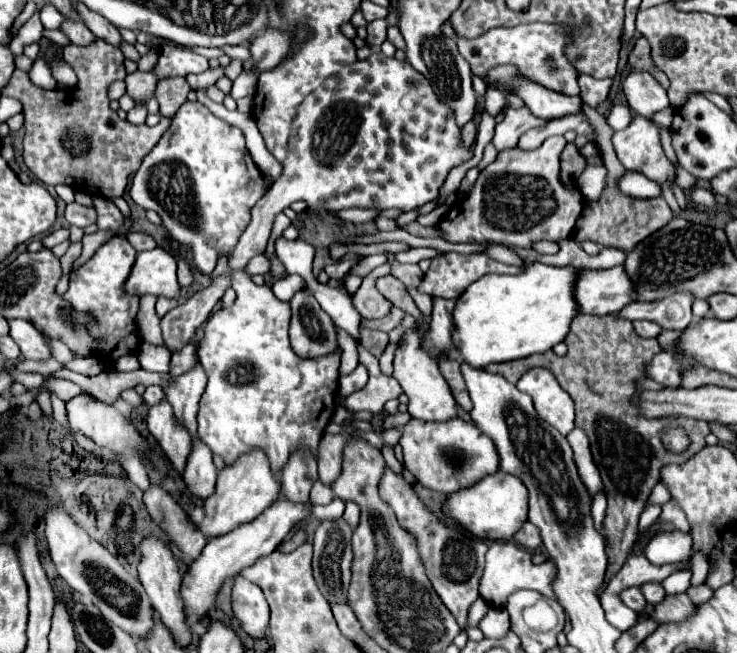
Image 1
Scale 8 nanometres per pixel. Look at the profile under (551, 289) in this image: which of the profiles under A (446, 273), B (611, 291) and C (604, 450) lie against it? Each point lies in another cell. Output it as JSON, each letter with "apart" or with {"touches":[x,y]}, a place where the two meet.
{"A":{"touches":[490,273]},"B":{"touches":[572,292]},"C":{"touches":[517,359]}}

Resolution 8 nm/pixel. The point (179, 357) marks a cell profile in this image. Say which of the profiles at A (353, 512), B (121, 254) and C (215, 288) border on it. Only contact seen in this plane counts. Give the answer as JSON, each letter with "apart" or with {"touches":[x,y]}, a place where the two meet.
{"A":"apart","B":"apart","C":{"touches":[181,348]}}

